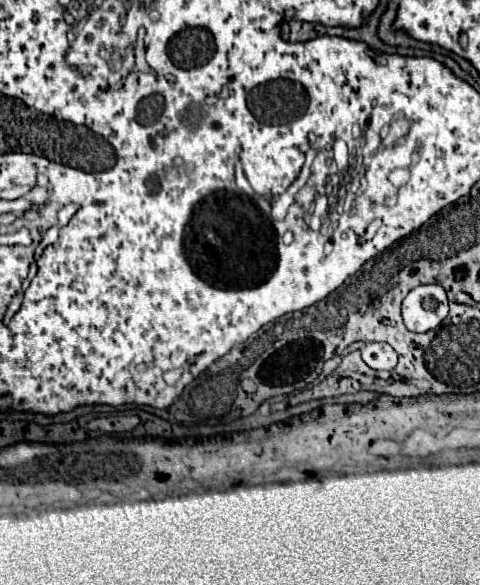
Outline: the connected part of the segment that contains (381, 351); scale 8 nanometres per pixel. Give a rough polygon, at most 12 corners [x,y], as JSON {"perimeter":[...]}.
{"perimeter":[[366,343],[362,361],[394,369],[398,355],[388,343]]}

